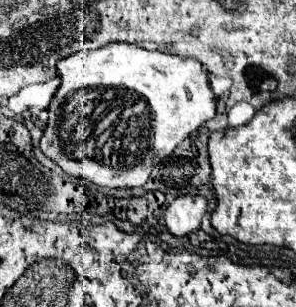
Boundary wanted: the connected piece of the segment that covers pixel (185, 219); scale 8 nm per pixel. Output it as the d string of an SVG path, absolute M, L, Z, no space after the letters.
M201 195L175 197L165 209L167 229L175 237L183 237L187 233L197 231L201 225L201 217L205 213L205 207L207 207L207 199Z

